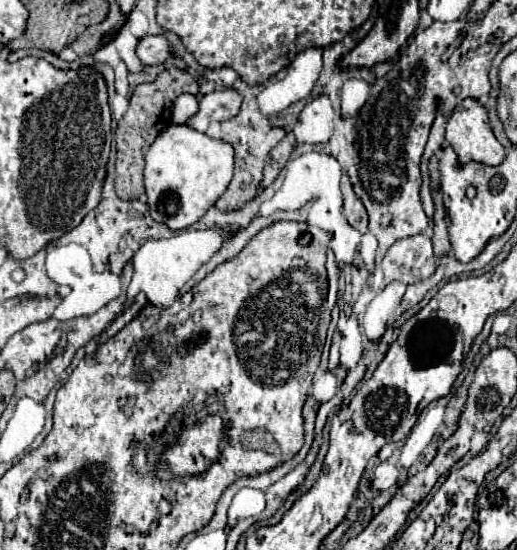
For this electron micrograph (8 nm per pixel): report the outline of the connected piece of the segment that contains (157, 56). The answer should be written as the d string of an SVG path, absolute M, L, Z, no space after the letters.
M143 36L137 44L137 56L145 66L163 64L169 56L169 42L165 36Z

